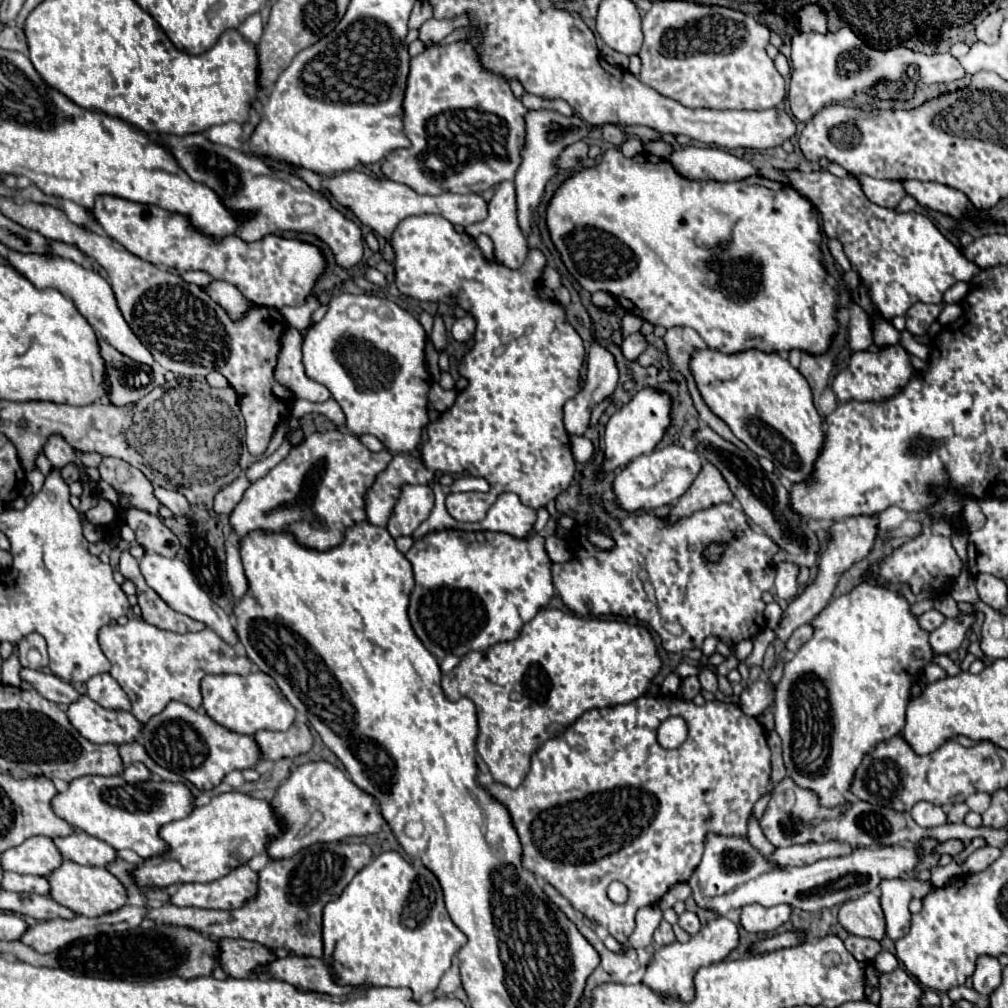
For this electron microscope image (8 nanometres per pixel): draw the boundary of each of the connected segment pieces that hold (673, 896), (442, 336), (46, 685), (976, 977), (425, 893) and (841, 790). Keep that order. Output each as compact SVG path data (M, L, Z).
M678 883L678 885L674 885L664 897L662 897L662 901L658 903L660 905L660 909L666 909L666 907L672 907L676 901L684 901L684 899L688 899L688 895L690 895L690 887L688 887L688 883Z
M440 317L434 319L434 329L432 329L430 339L432 339L432 345L438 353L442 353L446 349L446 329L444 329L444 323Z
M22 667L20 669L20 679L30 683L42 697L46 697L54 703L68 705L74 699L78 699L78 691L70 683L58 679L56 675L48 675L48 673L42 673L42 671L36 671L36 669Z
M980 955L976 961L976 971L972 975L972 981L974 981L974 989L980 995L988 997L990 991L994 991L1002 981L1002 965L998 963L998 959Z
M388 851L358 871L342 895L324 907L322 943L322 959L332 967L334 981L338 985L408 987L412 989L412 999L418 1001L424 993L438 987L440 977L450 969L454 953L466 943L466 935L462 935L462 931L454 927L450 915L446 915L438 879L434 879L426 867L410 865L400 857L400 853Z
M864 581L848 595L832 599L812 621L812 627L814 637L804 643L784 667L784 677L778 683L778 697L774 701L774 725L784 747L784 765L794 783L816 791L824 807L836 807L846 801L850 779L862 763L862 757L880 741L902 731L910 687L924 665L932 661L934 653L930 651L928 633L920 629L916 617L910 613L908 601L896 591Z

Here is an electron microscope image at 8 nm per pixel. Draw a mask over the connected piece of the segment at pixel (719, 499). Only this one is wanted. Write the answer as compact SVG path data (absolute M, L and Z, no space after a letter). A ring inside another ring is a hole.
M704 463L698 479L692 483L686 495L682 495L672 505L666 519L676 523L684 517L690 517L696 511L702 511L720 503L732 503L732 501L734 501L734 495L726 479L722 479L722 473L712 463Z

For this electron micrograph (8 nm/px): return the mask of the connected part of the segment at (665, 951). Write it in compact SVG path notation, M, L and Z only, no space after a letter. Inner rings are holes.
M718 917L702 927L688 943L670 943L652 953L652 959L646 967L642 983L650 987L654 993L662 995L664 999L678 999L682 1003L690 1003L694 999L694 975L700 967L708 967L726 959L726 955L738 945L738 925L728 921L726 917Z

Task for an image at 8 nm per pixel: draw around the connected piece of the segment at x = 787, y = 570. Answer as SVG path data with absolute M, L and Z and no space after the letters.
M782 561L776 565L776 595L780 599L794 599L798 595L798 573L800 567L792 561Z

